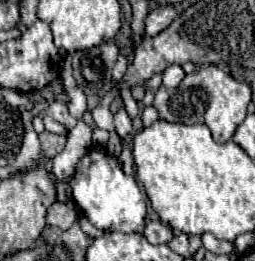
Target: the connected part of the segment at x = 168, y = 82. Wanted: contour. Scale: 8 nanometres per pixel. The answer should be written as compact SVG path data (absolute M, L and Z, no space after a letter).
M172 64L168 70L164 70L164 78L162 78L162 84L168 86L168 88L174 88L180 84L180 80L184 78L184 70L178 66L178 64Z

